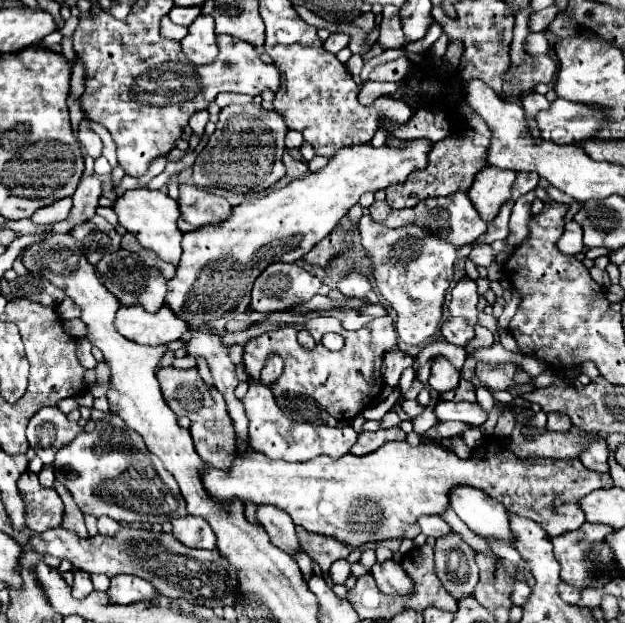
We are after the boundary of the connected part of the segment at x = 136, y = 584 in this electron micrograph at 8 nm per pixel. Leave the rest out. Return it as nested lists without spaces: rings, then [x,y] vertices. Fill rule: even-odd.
[[[118,575],[118,577],[110,579],[110,587],[104,593],[106,593],[110,605],[128,605],[134,601],[152,599],[156,595],[156,589],[140,577]]]

